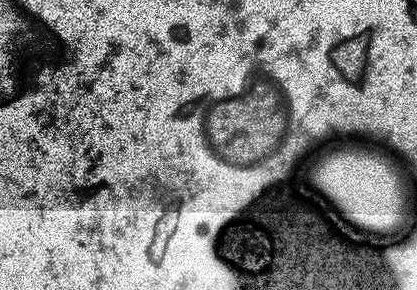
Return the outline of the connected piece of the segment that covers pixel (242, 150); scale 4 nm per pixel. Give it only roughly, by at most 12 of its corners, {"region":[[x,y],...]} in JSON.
{"region":[[250,67],[202,99],[202,143],[226,167],[270,163],[294,127],[286,87]]}

